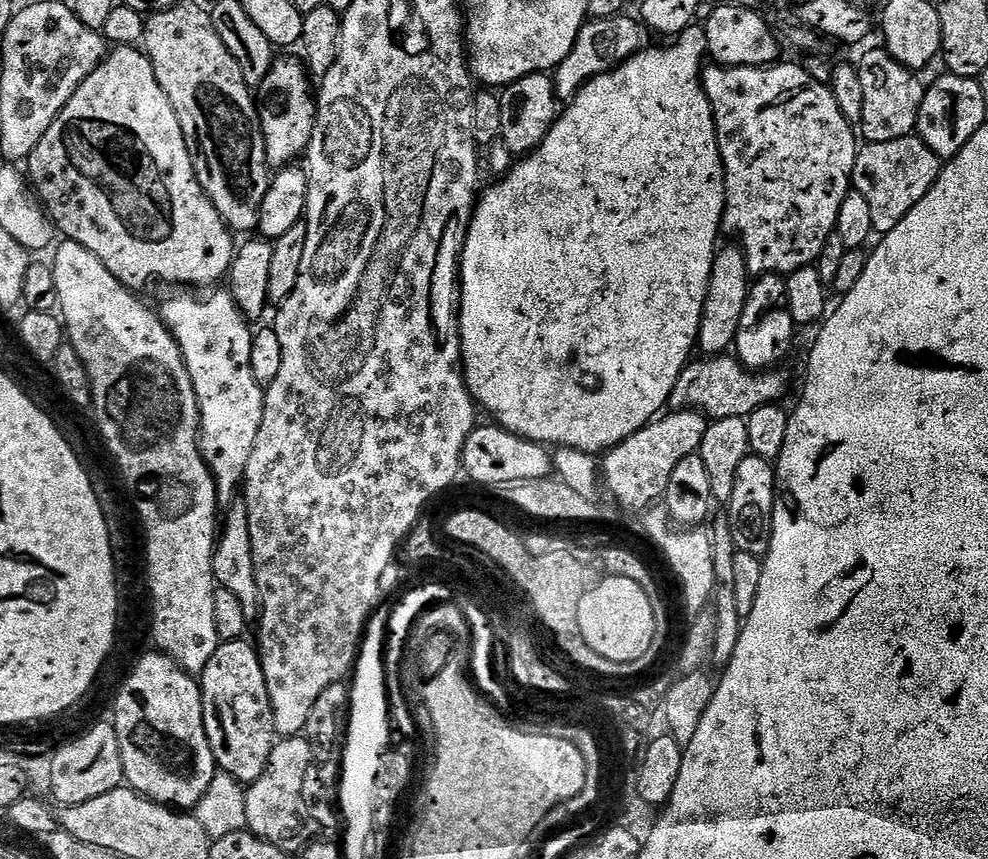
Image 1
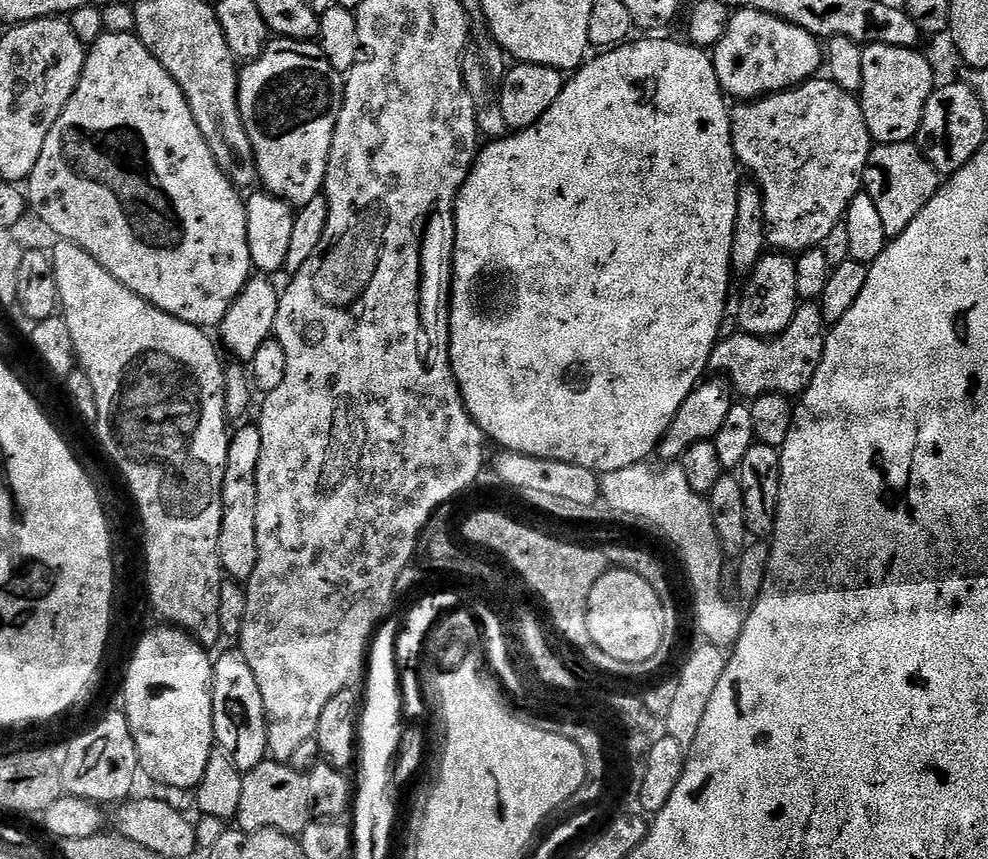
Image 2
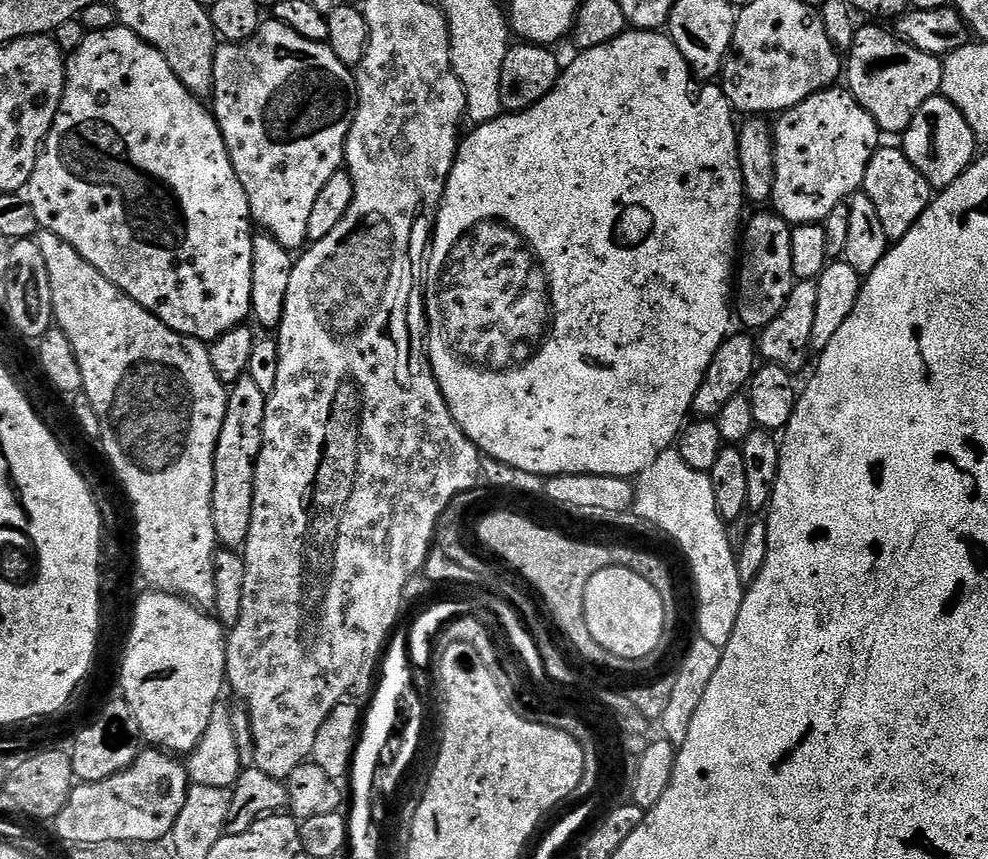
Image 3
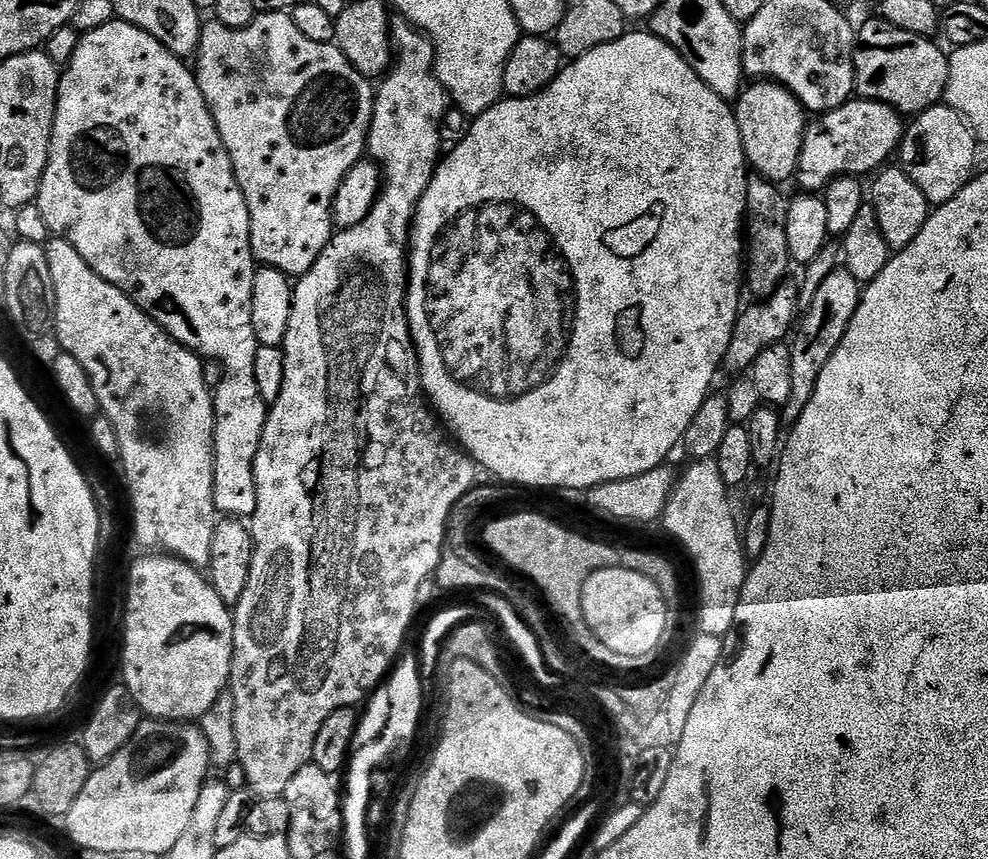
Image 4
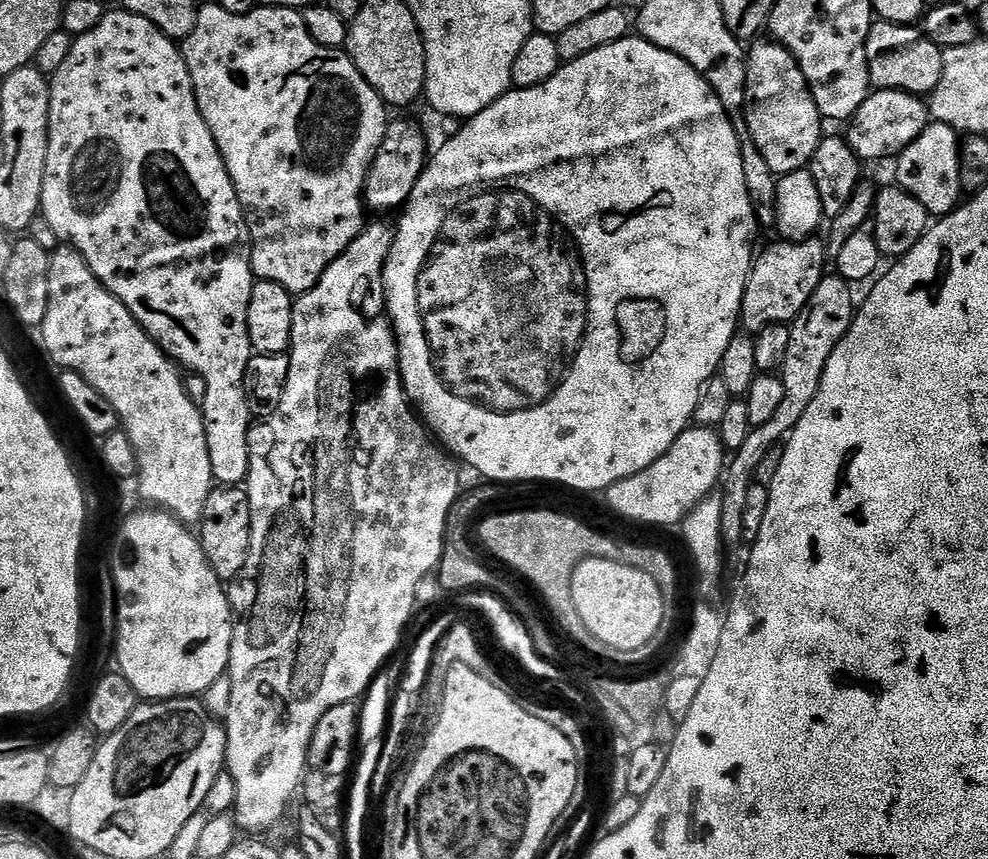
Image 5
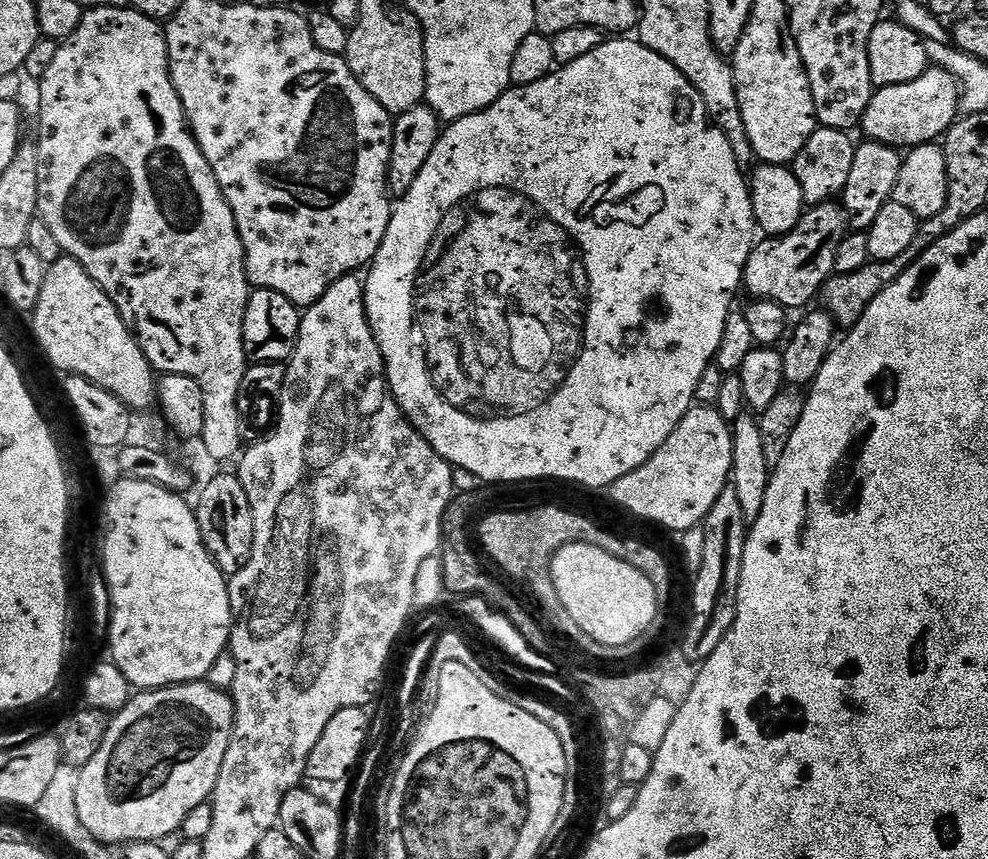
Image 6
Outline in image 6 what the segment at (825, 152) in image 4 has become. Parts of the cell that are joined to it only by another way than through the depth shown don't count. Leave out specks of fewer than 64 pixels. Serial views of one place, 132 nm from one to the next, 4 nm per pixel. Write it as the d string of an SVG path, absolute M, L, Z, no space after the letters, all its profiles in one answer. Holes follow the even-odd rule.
M930 66L914 82L877 87L864 111L862 129L868 140L889 144L897 150L911 150L920 144L939 141L961 115L961 87L945 68Z

